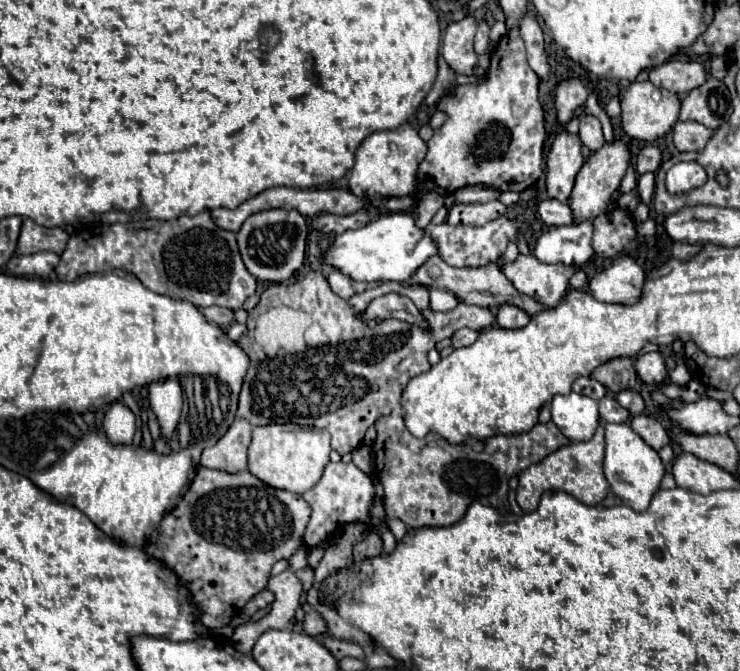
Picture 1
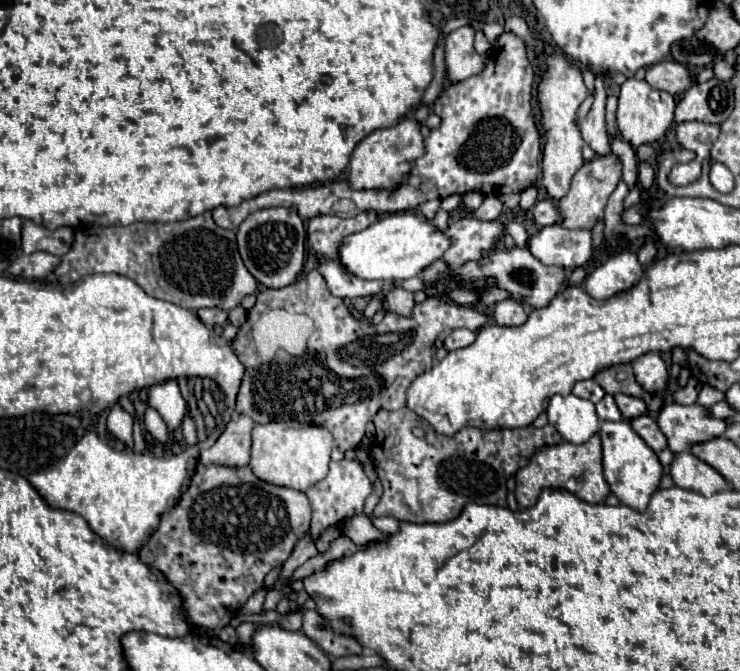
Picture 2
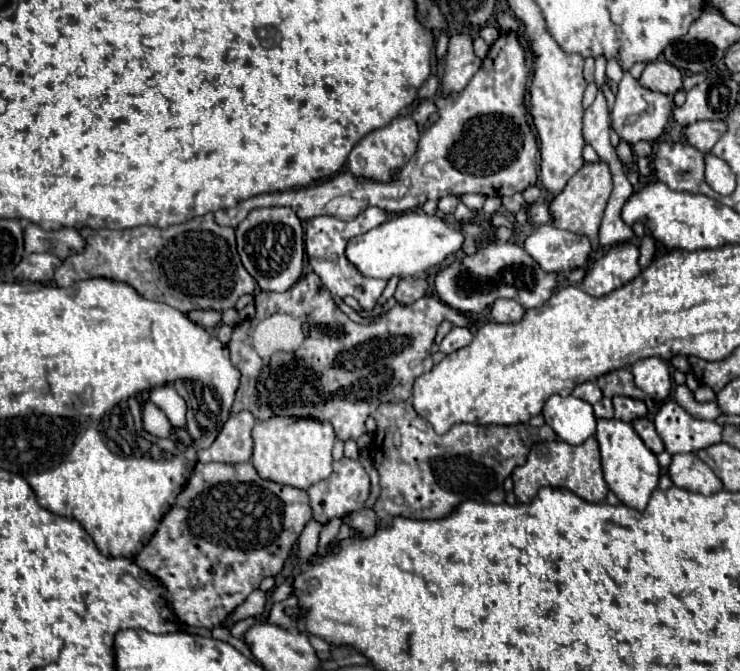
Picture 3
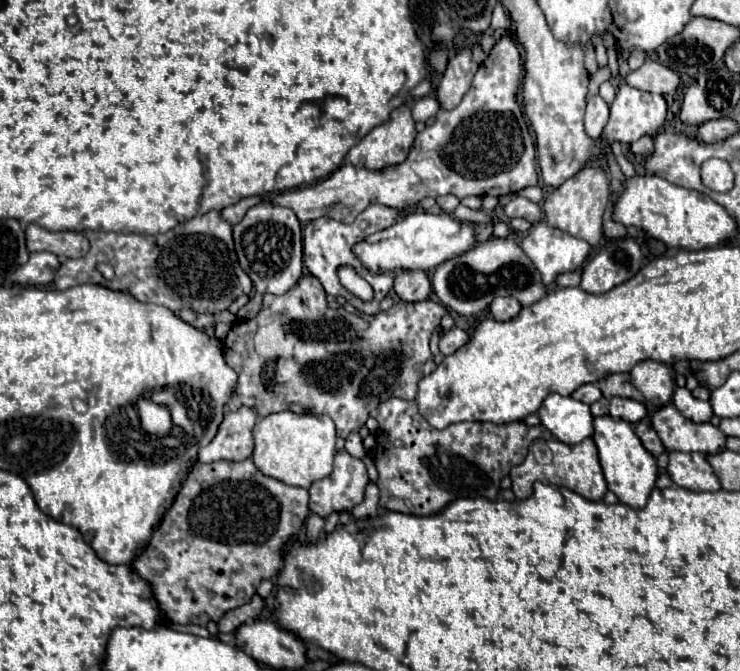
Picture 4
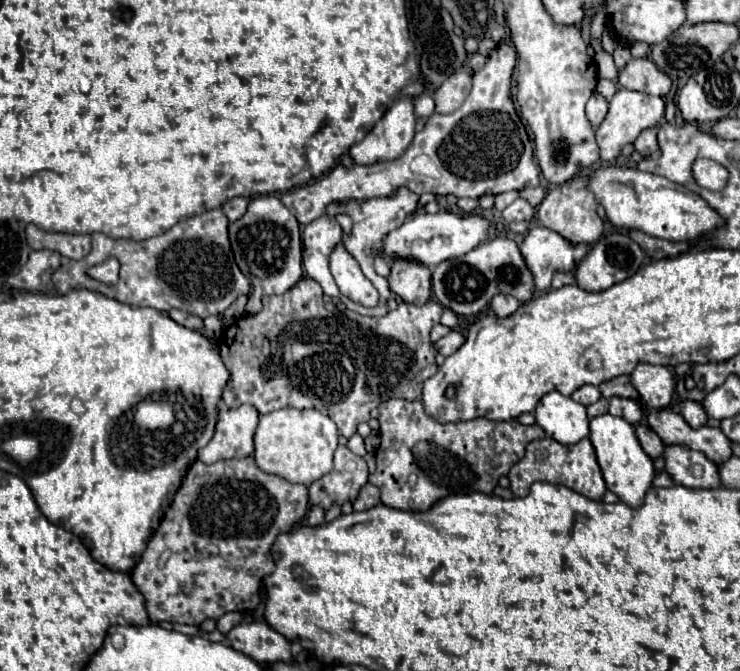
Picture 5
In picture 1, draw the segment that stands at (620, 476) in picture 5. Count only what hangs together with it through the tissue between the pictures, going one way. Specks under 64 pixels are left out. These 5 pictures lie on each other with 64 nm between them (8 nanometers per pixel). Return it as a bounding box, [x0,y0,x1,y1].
[604,424,664,512]

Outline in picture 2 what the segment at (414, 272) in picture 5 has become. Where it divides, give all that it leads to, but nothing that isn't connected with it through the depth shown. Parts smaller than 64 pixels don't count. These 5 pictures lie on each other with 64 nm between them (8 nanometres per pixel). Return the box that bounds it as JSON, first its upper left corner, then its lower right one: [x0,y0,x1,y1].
[382,286,414,316]

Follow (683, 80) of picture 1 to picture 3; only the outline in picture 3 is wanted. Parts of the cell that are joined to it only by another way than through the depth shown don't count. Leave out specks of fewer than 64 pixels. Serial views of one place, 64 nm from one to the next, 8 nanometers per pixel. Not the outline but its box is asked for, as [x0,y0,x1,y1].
[638,60,682,96]

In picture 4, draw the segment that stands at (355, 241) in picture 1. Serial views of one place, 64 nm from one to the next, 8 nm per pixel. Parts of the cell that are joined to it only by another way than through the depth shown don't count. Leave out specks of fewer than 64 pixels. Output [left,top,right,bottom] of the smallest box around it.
[354,210,476,274]

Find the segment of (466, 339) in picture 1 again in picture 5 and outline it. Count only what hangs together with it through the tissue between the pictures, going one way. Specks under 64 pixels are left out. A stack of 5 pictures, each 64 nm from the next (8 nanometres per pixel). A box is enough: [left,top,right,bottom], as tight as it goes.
[434,330,464,356]

